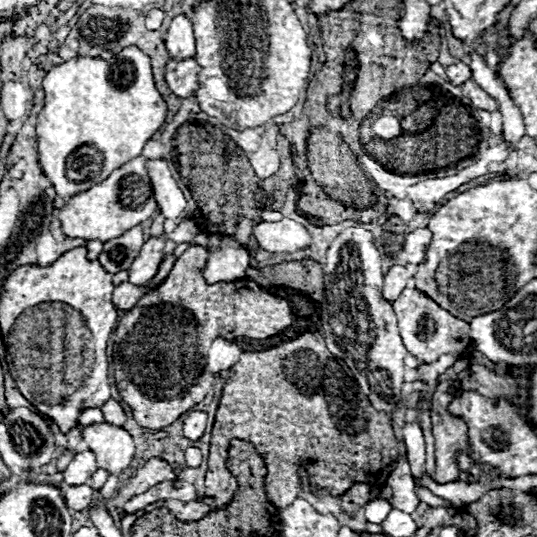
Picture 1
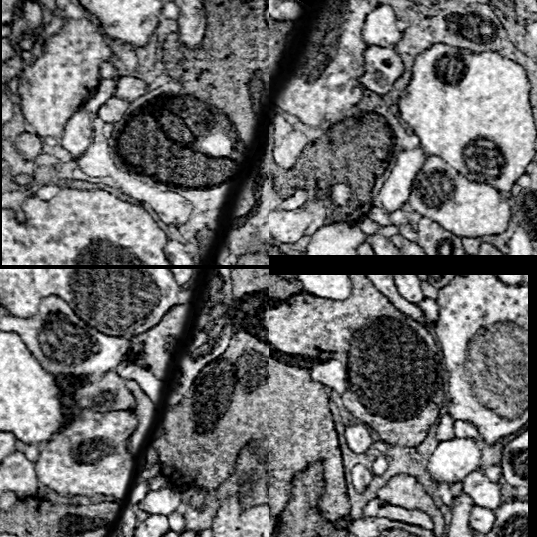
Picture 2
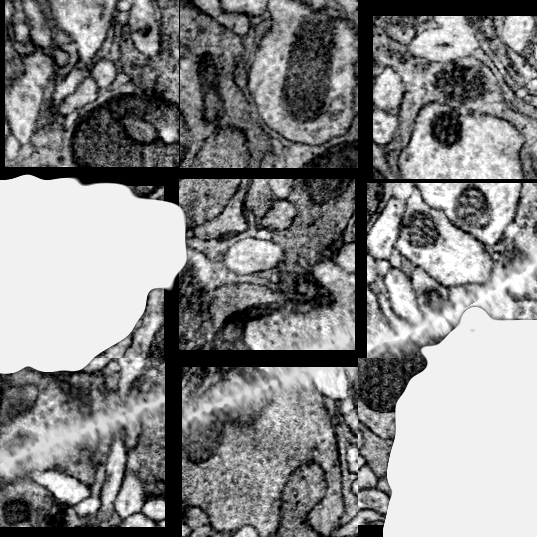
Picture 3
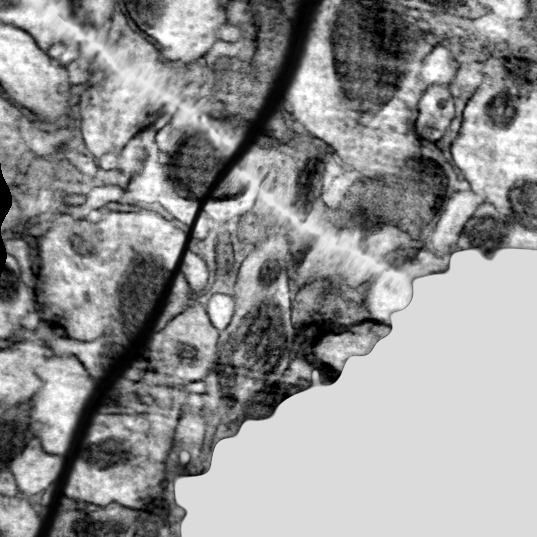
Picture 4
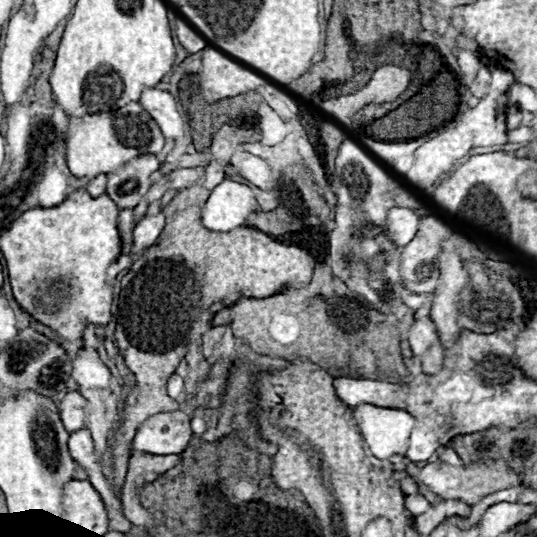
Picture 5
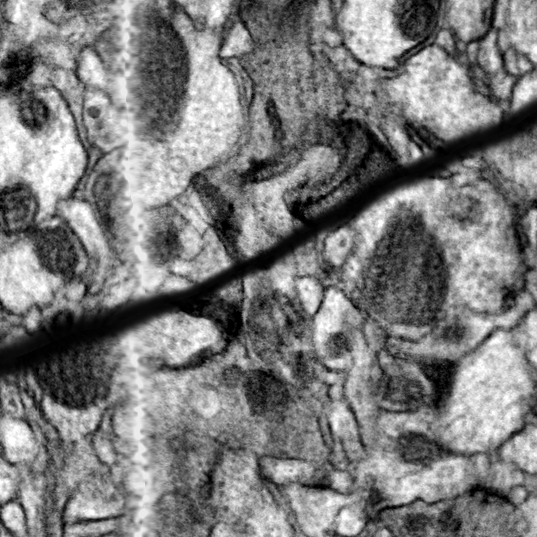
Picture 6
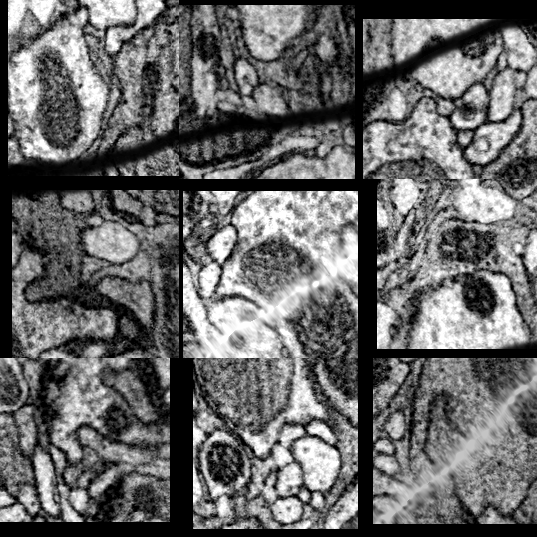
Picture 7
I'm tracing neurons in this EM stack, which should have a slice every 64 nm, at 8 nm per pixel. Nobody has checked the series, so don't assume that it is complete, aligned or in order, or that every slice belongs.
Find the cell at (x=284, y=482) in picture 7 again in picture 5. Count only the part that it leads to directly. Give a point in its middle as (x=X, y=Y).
(x=70, y=409)

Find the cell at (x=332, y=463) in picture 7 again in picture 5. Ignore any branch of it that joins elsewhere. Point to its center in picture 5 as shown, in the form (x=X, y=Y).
(x=87, y=370)

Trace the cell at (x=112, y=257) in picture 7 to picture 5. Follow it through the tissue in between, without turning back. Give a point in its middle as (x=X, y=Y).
(x=250, y=168)

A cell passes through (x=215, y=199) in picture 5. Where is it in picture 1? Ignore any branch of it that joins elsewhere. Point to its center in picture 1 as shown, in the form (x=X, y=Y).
(x=227, y=259)

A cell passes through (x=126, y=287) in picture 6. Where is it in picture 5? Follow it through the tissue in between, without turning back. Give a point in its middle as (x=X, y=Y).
(x=179, y=178)

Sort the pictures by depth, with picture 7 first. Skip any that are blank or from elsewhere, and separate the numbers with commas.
7, 3, 1, 2, 4, 6, 5

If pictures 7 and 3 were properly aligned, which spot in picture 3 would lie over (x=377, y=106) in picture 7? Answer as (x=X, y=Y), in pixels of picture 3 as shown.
(x=535, y=286)

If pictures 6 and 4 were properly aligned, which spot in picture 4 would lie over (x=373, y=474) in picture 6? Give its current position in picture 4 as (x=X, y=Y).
(x=159, y=478)

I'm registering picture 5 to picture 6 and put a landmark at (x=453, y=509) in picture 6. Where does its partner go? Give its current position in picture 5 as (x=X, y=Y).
(x=526, y=439)

